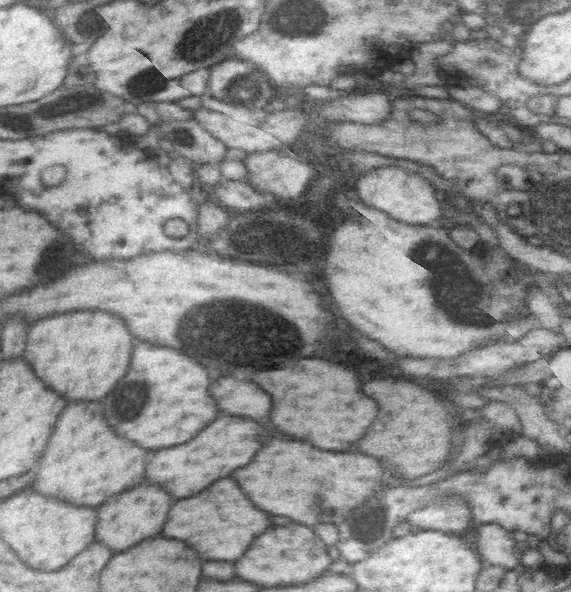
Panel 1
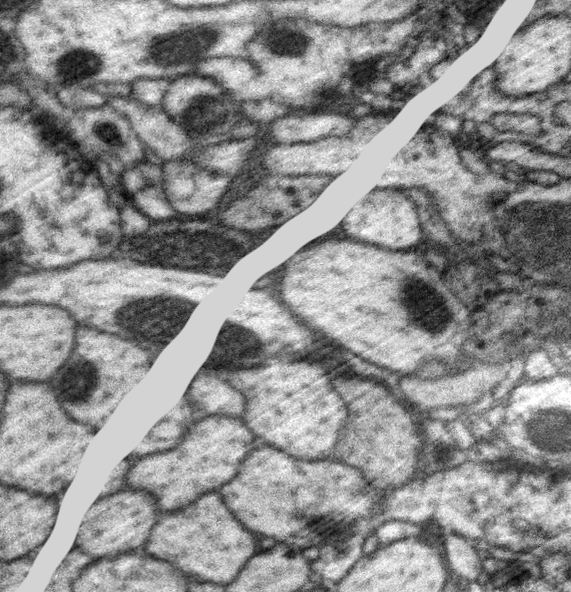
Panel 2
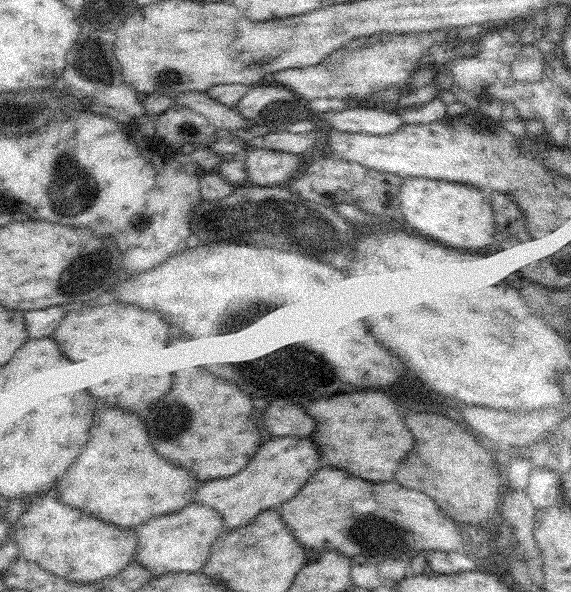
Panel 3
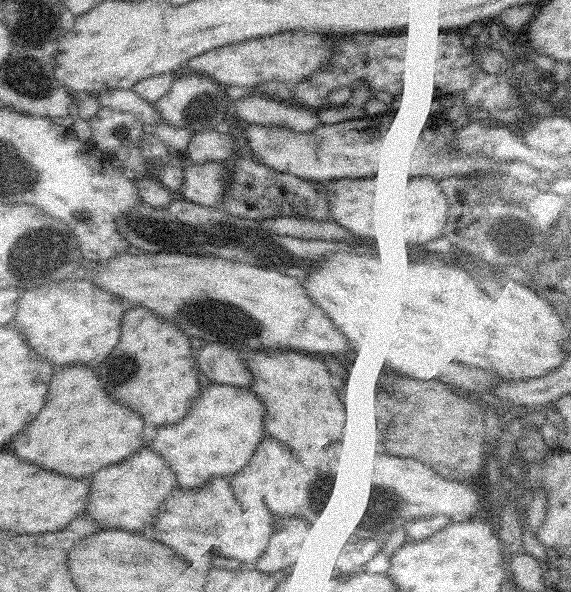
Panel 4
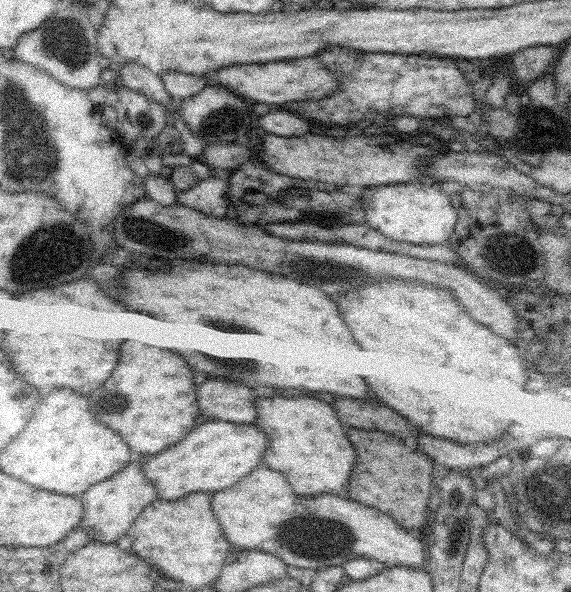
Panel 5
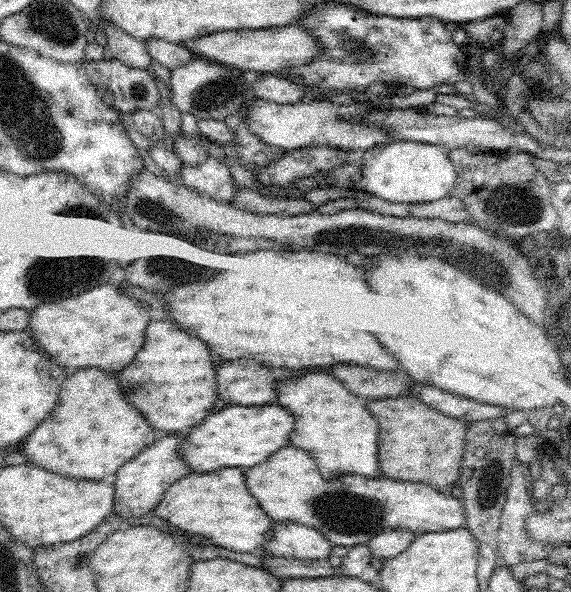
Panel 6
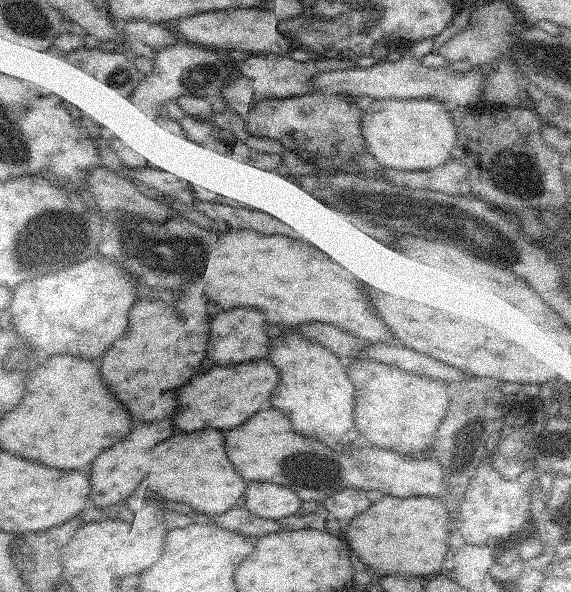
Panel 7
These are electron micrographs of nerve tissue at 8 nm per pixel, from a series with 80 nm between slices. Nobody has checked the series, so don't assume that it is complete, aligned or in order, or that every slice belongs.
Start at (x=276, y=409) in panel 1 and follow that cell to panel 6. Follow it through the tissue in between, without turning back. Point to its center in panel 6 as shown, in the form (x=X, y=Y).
(x=333, y=426)

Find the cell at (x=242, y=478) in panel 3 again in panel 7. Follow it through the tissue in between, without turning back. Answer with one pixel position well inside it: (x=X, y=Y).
(x=223, y=398)

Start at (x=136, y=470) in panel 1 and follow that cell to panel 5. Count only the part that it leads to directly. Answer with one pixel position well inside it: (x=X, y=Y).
(x=63, y=452)

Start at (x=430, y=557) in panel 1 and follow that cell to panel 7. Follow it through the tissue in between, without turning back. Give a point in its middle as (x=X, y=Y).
(x=408, y=537)

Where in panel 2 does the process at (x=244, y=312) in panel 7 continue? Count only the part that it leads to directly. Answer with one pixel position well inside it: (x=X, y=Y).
(x=210, y=396)

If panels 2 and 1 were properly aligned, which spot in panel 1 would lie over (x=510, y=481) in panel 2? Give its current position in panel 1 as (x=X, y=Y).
(x=561, y=476)

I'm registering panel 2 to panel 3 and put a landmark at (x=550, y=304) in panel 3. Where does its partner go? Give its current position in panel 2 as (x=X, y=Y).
(x=465, y=279)

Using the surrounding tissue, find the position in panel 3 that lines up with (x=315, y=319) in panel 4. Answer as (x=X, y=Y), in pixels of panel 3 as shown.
(x=389, y=353)

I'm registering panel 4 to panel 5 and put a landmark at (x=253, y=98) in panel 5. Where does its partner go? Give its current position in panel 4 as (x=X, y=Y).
(x=219, y=80)

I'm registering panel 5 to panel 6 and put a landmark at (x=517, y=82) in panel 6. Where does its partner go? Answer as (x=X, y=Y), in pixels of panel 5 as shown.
(x=521, y=120)

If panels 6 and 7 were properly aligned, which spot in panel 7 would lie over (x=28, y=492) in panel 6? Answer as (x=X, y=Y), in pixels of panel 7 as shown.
(x=0, y=482)

